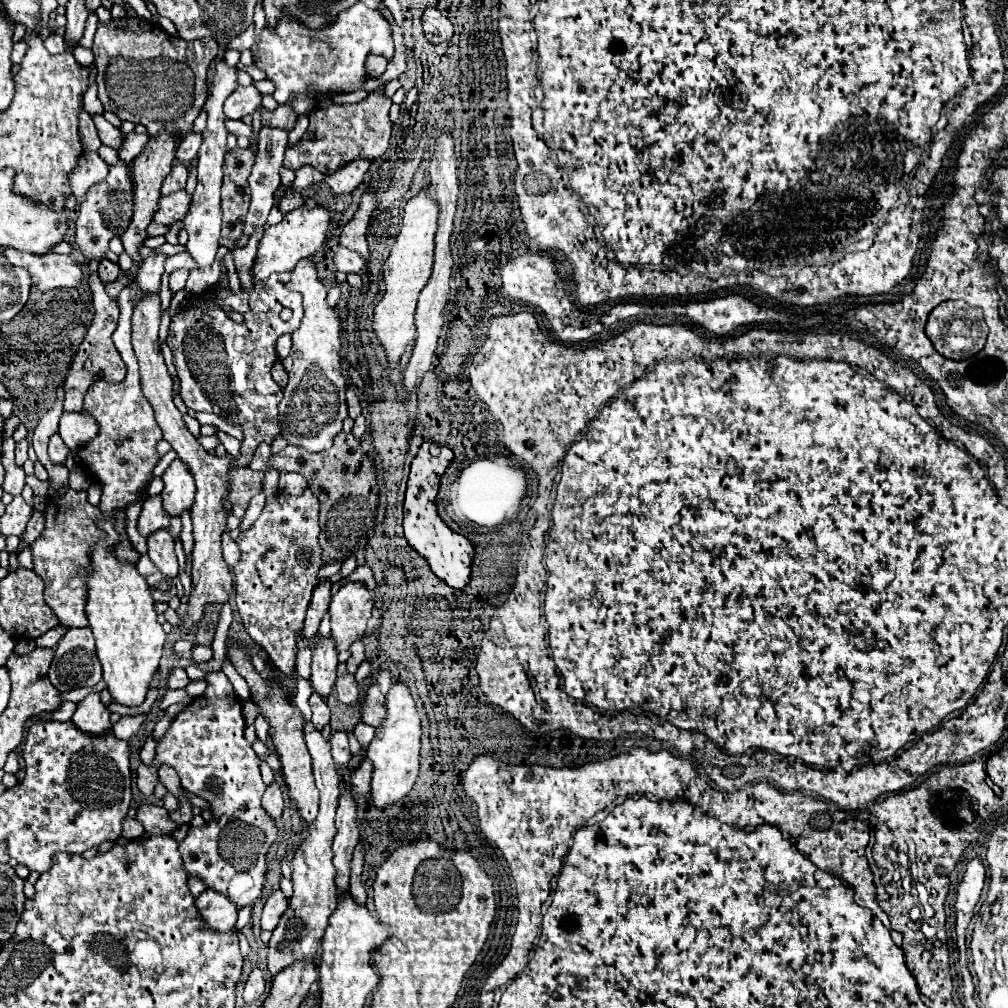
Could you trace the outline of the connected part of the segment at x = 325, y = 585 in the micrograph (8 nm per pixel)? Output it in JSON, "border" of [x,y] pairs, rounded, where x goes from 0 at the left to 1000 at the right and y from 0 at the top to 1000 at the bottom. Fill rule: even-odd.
{"border":[[[320,575],[313,583],[311,593],[309,593],[309,599],[305,603],[305,613],[303,613],[303,621],[301,621],[301,633],[303,635],[309,635],[314,629],[316,617],[324,609],[326,597],[328,597],[328,577],[326,575]]]}

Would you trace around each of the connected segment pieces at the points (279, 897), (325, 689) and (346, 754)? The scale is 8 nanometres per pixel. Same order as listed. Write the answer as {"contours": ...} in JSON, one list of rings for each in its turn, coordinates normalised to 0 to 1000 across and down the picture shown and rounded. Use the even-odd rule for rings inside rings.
{"contours":[[[[273,883],[267,893],[263,895],[261,907],[259,907],[259,923],[271,923],[277,915],[277,911],[281,909],[281,905],[285,903],[285,891],[281,889],[279,883]]],[[[328,633],[314,639],[311,645],[311,659],[309,659],[309,683],[322,694],[326,692],[330,679],[332,679],[332,667],[334,667],[334,647]]],[[[332,726],[326,734],[328,738],[328,748],[334,760],[344,760],[348,756],[348,746],[346,746],[346,732],[342,726]]]]}

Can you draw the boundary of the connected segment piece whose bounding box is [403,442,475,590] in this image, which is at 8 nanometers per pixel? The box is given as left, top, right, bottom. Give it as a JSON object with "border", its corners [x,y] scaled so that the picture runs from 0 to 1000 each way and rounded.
{"border":[[[420,438],[414,452],[408,458],[408,468],[406,468],[406,478],[404,478],[404,486],[402,486],[402,514],[400,514],[400,526],[402,526],[402,534],[406,538],[406,542],[410,546],[416,548],[416,552],[420,552],[430,569],[434,573],[438,573],[439,577],[443,577],[449,583],[461,583],[465,579],[465,569],[467,569],[467,556],[471,550],[469,540],[461,534],[451,530],[434,510],[432,506],[432,492],[436,486],[436,474],[439,472],[439,468],[443,466],[445,458],[449,456],[449,448],[434,438]]]}

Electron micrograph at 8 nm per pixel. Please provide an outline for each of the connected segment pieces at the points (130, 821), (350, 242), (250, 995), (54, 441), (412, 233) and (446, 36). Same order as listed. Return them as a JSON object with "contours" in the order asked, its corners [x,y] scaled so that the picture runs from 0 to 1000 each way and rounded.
{"contours":[[[[124,812],[124,813],[122,813],[122,831],[132,833],[132,831],[140,829],[142,825],[144,825],[142,819],[140,819],[134,812]]],[[[360,192],[356,208],[352,210],[352,214],[348,216],[348,220],[340,226],[338,234],[336,234],[336,242],[344,244],[346,248],[352,248],[356,252],[360,252],[362,256],[366,254],[364,250],[364,240],[362,240],[362,228],[366,222],[366,214],[372,208],[372,198],[368,192]]],[[[253,958],[243,974],[243,982],[241,982],[241,992],[243,994],[253,994],[261,988],[263,984],[263,970],[261,970],[261,964]]],[[[55,429],[51,435],[49,435],[49,454],[53,460],[63,460],[64,454],[68,450],[68,444],[63,440],[61,433]]],[[[422,192],[410,194],[402,202],[400,222],[404,222],[404,226],[398,226],[398,230],[394,232],[394,236],[390,240],[386,256],[380,262],[382,290],[370,308],[370,329],[372,329],[374,337],[378,339],[382,351],[384,351],[384,359],[388,363],[396,363],[398,353],[402,351],[404,343],[412,335],[410,312],[412,312],[412,304],[414,304],[414,294],[428,274],[430,234],[434,228],[434,212],[436,212],[434,202],[426,194],[422,194]]],[[[426,6],[420,14],[420,32],[424,36],[426,42],[430,44],[441,44],[447,40],[450,34],[450,28],[447,22],[438,16],[436,10],[432,10],[430,6]]]]}

